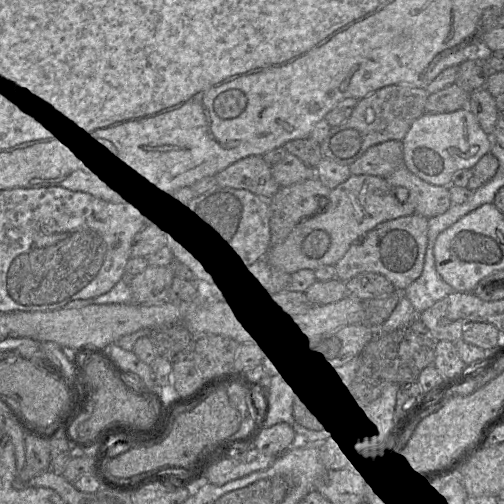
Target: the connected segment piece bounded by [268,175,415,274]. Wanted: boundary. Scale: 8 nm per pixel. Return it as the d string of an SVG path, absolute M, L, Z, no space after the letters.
M351 175L331 190L328 207L325 208L324 211L316 213L297 224L279 246L271 246L268 260L290 274L301 269L315 271L322 266L336 265L354 242L361 239L377 225L415 213L412 204L404 204L397 199L394 189L390 187L385 177L375 175Z

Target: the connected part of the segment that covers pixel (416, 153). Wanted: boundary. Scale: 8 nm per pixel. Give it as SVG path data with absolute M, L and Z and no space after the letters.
M466 107L447 113L425 112L412 123L402 144L406 168L428 183L449 187L455 172L472 169L484 155L491 153L494 141Z

